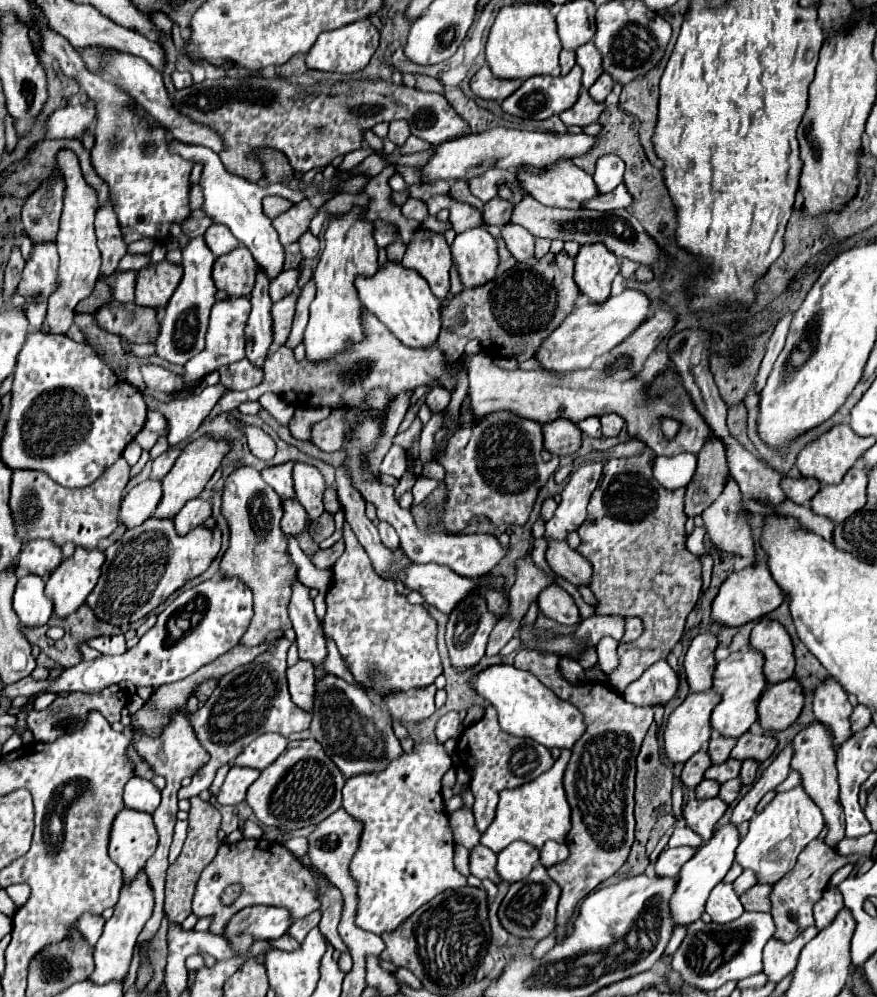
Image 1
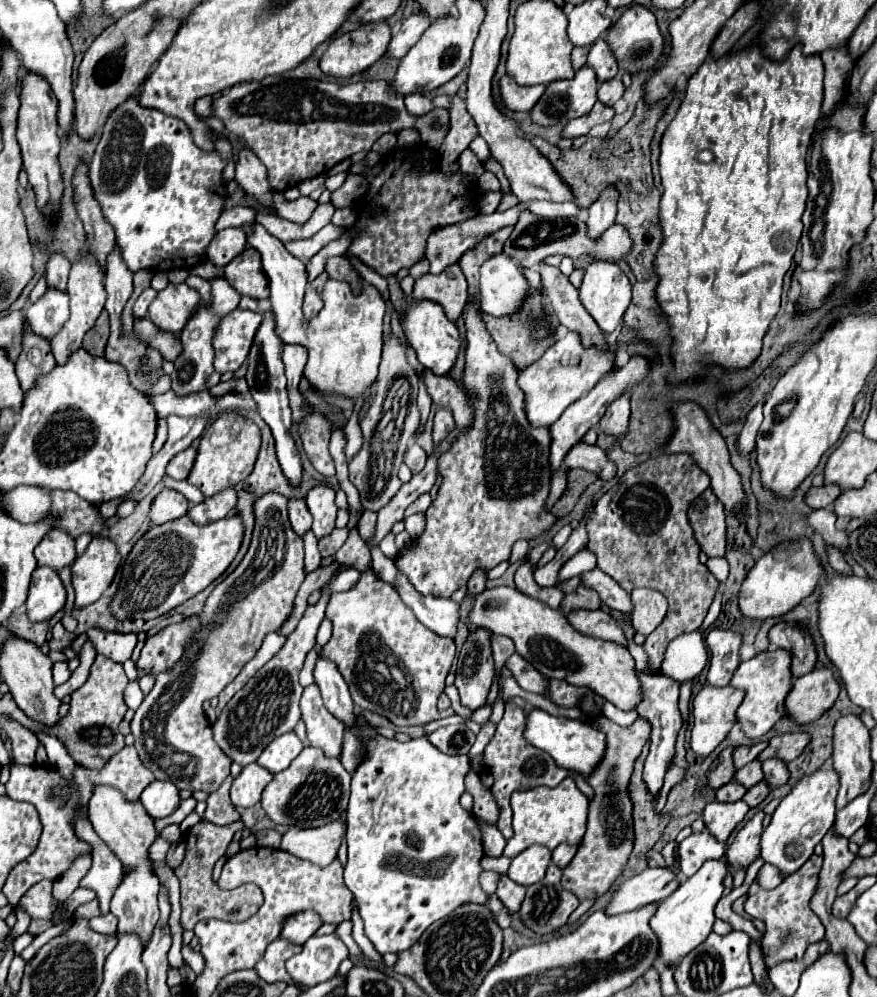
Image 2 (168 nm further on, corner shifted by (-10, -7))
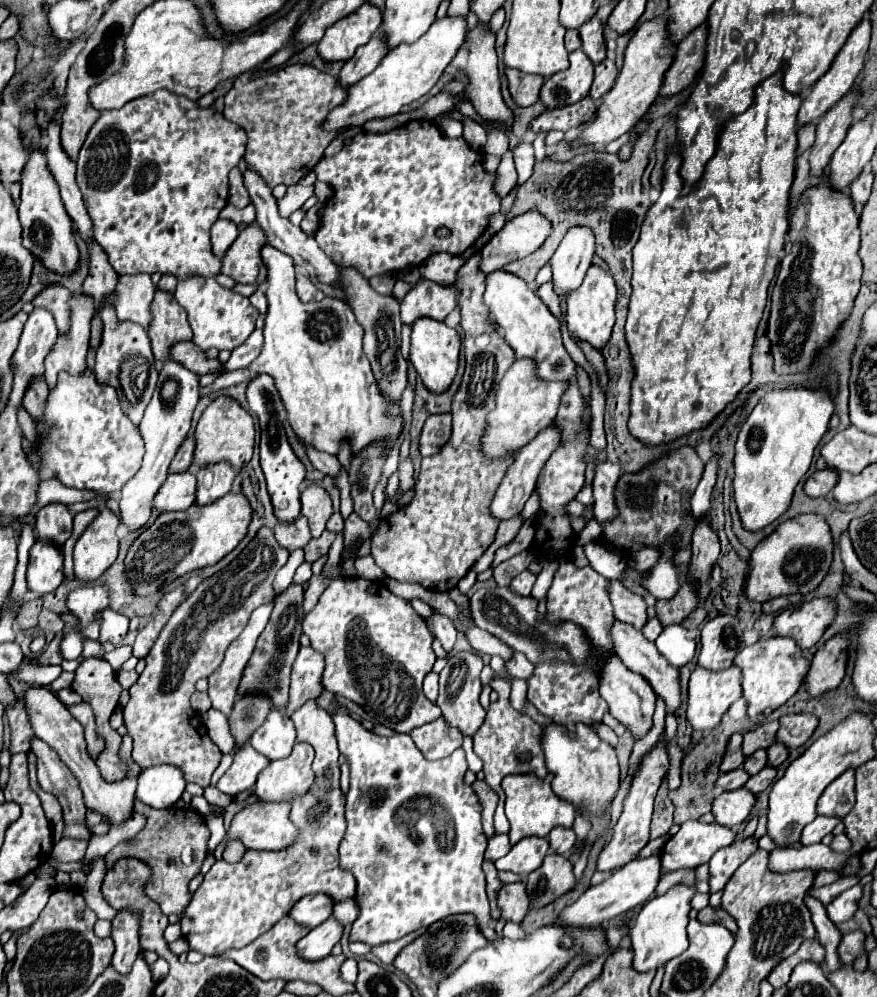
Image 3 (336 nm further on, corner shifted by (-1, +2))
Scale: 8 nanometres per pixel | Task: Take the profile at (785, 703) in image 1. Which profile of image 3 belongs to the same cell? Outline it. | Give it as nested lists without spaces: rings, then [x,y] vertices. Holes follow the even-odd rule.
[[[835,636],[813,654],[811,666],[803,680],[803,686],[809,696],[817,698],[841,684],[845,676],[845,648],[847,636]]]

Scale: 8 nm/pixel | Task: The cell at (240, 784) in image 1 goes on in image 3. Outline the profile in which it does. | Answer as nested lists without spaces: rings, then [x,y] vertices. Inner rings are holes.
[[[249,744],[243,746],[243,750],[239,748],[235,752],[233,764],[231,768],[221,776],[221,780],[217,782],[217,788],[225,794],[239,794],[245,790],[251,790],[257,782],[257,776],[263,768],[269,766],[269,760],[265,762],[265,756],[255,752],[255,748],[251,748]]]

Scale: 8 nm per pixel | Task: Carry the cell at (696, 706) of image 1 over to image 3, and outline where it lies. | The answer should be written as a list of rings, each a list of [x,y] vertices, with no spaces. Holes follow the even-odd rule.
[[[697,666],[697,670],[691,674],[687,694],[687,722],[699,732],[711,732],[721,722],[729,706],[741,698],[741,672],[737,666],[719,672],[707,672],[705,668]]]

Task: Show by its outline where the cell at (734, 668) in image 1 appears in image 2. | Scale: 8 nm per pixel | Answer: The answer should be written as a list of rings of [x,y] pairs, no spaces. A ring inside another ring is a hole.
[[[768,649],[758,653],[756,657],[742,661],[730,681],[732,687],[746,689],[746,697],[738,707],[738,725],[750,739],[758,739],[766,735],[778,719],[786,715],[786,695],[792,689],[792,673],[790,673],[790,653],[786,649]]]

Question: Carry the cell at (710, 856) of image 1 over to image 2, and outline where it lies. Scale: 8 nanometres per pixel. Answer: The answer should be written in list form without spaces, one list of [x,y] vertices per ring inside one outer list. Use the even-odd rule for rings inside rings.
[[[724,859],[706,861],[698,873],[686,879],[668,899],[660,901],[658,911],[650,919],[650,927],[660,941],[660,961],[668,967],[680,965],[682,957],[686,957],[696,945],[700,945],[710,933],[714,923],[714,905],[722,897],[724,885],[722,879],[728,873],[728,865]]]

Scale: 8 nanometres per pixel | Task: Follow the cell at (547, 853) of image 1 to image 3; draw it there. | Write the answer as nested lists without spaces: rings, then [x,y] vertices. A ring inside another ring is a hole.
[[[557,826],[551,830],[549,834],[549,846],[551,846],[551,852],[555,854],[569,854],[569,850],[573,848],[577,836],[571,828],[563,828],[563,826]]]

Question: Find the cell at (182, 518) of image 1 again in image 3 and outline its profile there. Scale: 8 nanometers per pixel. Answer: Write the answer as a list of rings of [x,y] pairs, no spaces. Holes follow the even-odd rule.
[[[219,462],[219,464],[207,464],[207,466],[197,468],[195,476],[197,476],[195,504],[205,506],[205,504],[211,504],[217,498],[225,496],[231,490],[235,472],[233,472],[231,464]]]

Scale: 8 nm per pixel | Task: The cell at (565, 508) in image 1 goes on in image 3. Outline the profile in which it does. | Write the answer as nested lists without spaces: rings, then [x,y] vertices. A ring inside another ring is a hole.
[[[525,570],[513,578],[511,588],[515,588],[515,592],[521,592],[521,596],[529,596],[533,584],[535,584],[535,574],[531,570]]]

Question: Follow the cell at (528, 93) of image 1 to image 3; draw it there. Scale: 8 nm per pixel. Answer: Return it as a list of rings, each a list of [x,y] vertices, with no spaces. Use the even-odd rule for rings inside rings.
[[[583,50],[569,54],[569,68],[553,74],[541,86],[539,100],[549,108],[561,108],[583,100],[593,82],[593,64]]]

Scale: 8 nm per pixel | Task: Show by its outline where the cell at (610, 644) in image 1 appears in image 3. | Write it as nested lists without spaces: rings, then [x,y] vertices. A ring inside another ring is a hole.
[[[663,732],[659,736],[657,744],[637,764],[637,770],[631,778],[629,792],[623,800],[623,812],[621,812],[621,816],[613,828],[613,840],[601,852],[599,860],[597,860],[597,870],[613,870],[613,868],[627,864],[649,842],[649,822],[651,822],[651,812],[653,812],[653,800],[655,800],[655,794],[657,794],[667,770],[669,770],[669,754],[667,754],[665,732]]]

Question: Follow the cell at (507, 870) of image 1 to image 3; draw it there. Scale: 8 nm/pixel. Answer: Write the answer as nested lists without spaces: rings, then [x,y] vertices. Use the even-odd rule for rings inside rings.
[[[523,838],[519,840],[509,854],[495,862],[497,870],[509,870],[521,876],[531,874],[543,862],[549,852],[549,842],[545,838]]]

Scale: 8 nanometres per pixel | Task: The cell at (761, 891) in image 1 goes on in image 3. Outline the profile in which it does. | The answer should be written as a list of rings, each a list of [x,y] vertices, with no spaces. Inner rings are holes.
[[[707,906],[705,910],[699,912],[699,920],[701,922],[719,922],[723,924],[725,928],[729,928],[733,934],[737,932],[737,924],[734,918],[732,918],[721,906],[713,908],[713,906]]]

